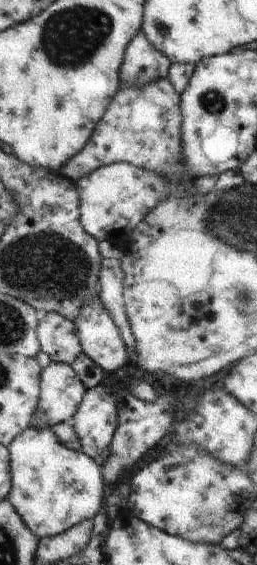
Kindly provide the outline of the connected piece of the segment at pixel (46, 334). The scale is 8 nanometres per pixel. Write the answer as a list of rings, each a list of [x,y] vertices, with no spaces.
[[[54,311],[46,312],[45,318],[37,326],[36,336],[42,352],[48,354],[52,362],[71,365],[75,361],[75,358],[82,352],[80,340],[77,339],[73,322]]]

